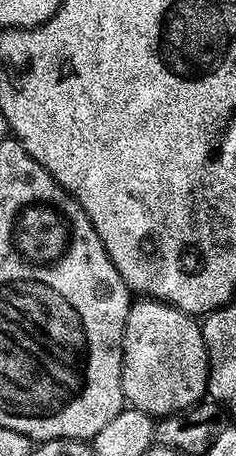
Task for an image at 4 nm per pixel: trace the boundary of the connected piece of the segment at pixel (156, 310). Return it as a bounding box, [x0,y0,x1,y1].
[122,298,210,418]

